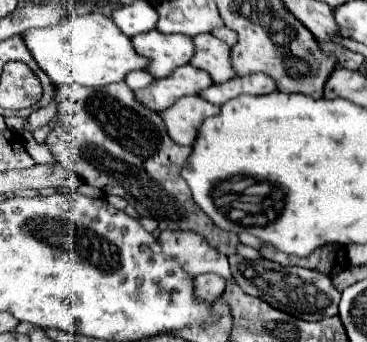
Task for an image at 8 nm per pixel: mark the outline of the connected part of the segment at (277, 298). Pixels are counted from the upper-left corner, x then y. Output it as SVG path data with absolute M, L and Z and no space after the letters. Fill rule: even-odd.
M232 254L228 256L230 262L230 272L232 278L236 280L236 284L252 296L262 298L264 302L268 302L270 306L308 320L308 322L316 322L322 318L330 318L338 314L338 302L340 302L340 292L336 292L336 288L332 286L330 278L316 272L316 270L306 270L306 268L284 268L276 262L270 262L266 258L258 258L258 260L246 260L240 254Z

